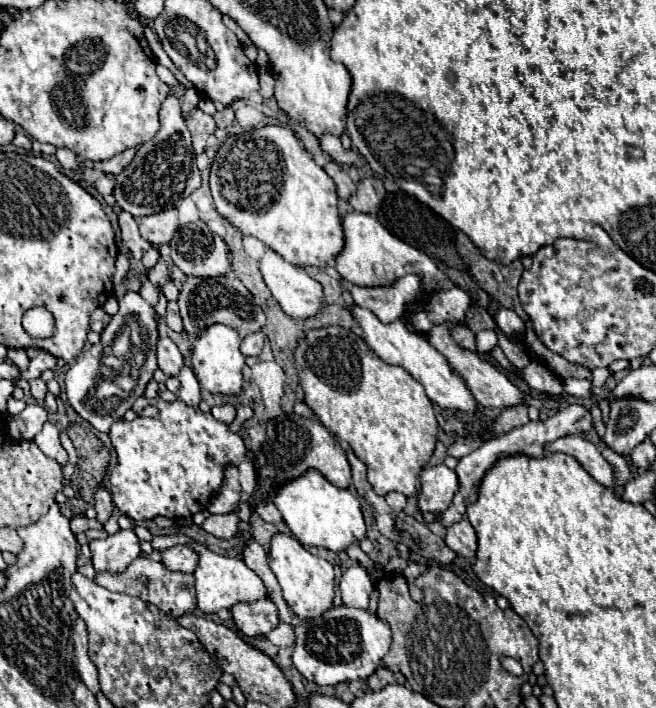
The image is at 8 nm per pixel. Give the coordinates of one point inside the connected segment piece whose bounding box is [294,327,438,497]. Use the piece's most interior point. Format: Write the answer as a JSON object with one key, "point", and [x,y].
{"point":[378,409]}

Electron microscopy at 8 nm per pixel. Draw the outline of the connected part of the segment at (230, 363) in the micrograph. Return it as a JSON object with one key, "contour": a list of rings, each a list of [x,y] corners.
{"contour":[[[216,323],[196,339],[196,347],[192,351],[192,371],[202,389],[210,391],[212,395],[240,395],[242,367],[244,355],[240,353],[240,337],[232,327]]]}

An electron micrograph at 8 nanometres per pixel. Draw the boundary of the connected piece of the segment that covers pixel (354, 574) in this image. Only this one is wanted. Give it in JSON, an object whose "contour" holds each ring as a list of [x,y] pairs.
{"contour":[[[360,565],[348,567],[346,573],[342,575],[340,593],[342,593],[344,605],[348,605],[348,607],[368,609],[372,589],[374,589],[374,583],[372,583],[370,575],[366,573],[366,569]]]}

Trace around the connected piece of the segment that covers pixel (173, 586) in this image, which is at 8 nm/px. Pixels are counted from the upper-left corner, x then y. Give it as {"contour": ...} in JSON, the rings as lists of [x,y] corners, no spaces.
{"contour":[[[138,557],[134,559],[120,575],[112,575],[108,571],[96,573],[96,583],[110,589],[110,591],[120,591],[120,593],[128,593],[134,597],[140,597],[156,607],[160,607],[166,615],[170,617],[180,617],[186,613],[194,613],[196,609],[196,589],[194,589],[194,575],[186,575],[186,573],[172,573],[168,571],[162,563],[156,563],[152,559],[144,559]]]}

